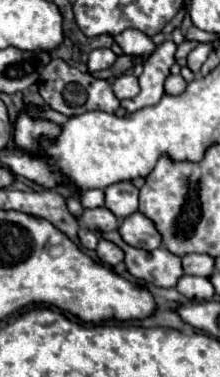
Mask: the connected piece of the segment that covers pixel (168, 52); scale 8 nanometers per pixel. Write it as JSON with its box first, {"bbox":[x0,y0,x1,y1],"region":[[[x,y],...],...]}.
{"bbox":[123,41,177,111],"region":[[[165,41],[157,47],[157,51],[144,62],[143,72],[139,76],[141,93],[133,99],[123,99],[123,109],[137,111],[141,107],[151,107],[159,103],[159,99],[165,95],[165,77],[169,75],[169,69],[175,63],[175,49],[177,45],[173,41]]]}

